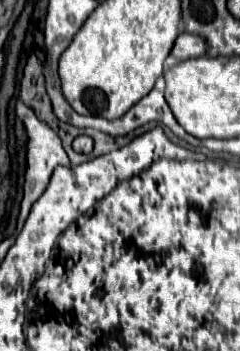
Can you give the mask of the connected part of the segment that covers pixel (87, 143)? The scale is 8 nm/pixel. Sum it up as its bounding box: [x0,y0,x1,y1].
[73,136,93,154]

